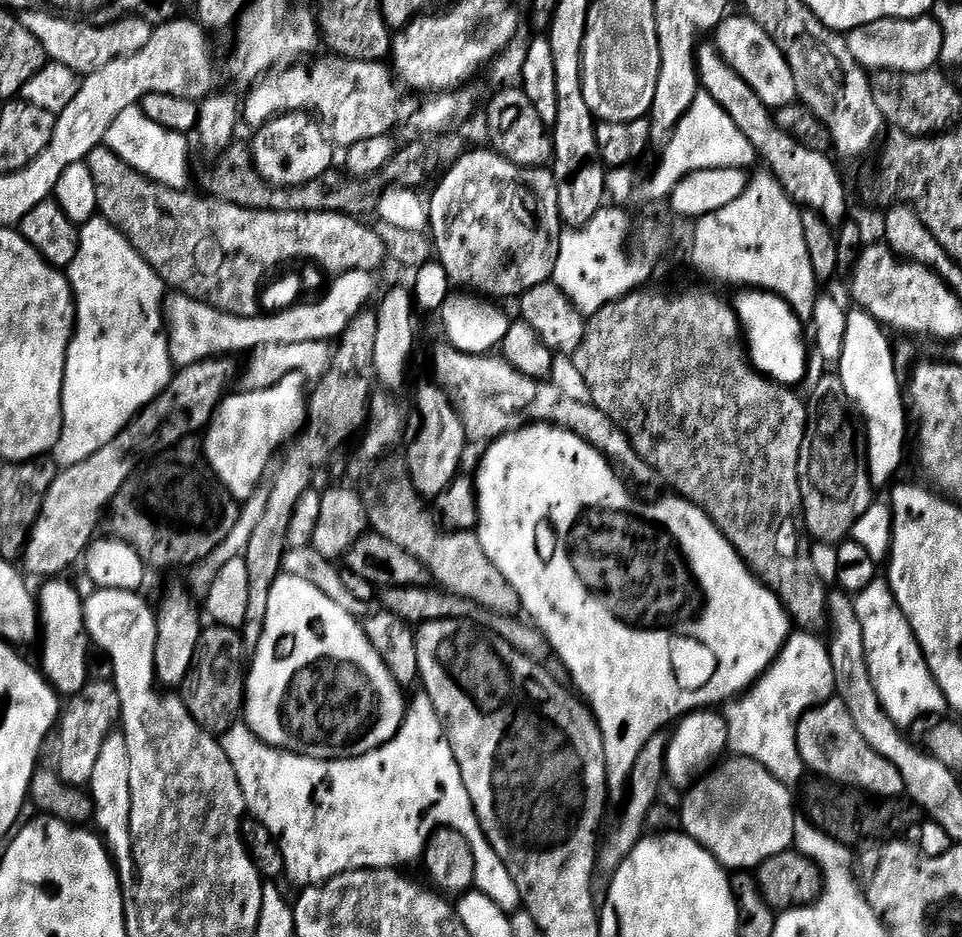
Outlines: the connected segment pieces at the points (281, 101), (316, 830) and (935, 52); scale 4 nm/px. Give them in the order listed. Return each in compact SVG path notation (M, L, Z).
M328 54L325 60L315 60L297 62L272 77L269 75L255 89L257 92L252 96L249 114L256 120L267 122L277 114L309 113L326 129L327 139L333 145L341 144L344 150L365 138L389 135L395 124L415 114L416 108L410 101L400 100L401 89L387 63L356 61L335 54Z
M426 692L416 695L407 705L404 721L400 724L398 734L390 740L390 742L381 746L378 750L367 752L361 756L350 756L347 758L321 758L319 755L301 754L298 752L289 752L278 748L272 748L269 744L264 744L258 739L251 730L248 729L247 723L237 722L228 732L223 733L222 743L226 754L230 758L230 762L236 765L236 777L244 791L246 808L249 813L252 812L257 816L259 823L264 829L282 841L282 851L284 853L284 872L294 883L300 884L301 889L310 888L313 884L325 884L330 878L341 876L347 872L354 870L362 870L363 868L395 868L399 869L400 864L408 864L411 860L419 861L424 855L424 848L428 845L428 840L440 828L453 828L456 833L460 833L470 846L470 852L474 860L474 876L473 887L495 902L504 912L512 914L521 907L522 901L520 891L514 878L512 878L507 863L494 850L492 844L488 840L488 836L481 828L480 819L474 810L473 799L470 798L470 792L466 788L465 780L462 778L461 768L454 758L452 747L448 737L444 731L443 717L439 711L439 707L435 700Z
M931 15L915 16L913 20L879 20L858 26L847 33L848 55L854 57L859 67L880 72L927 72L937 67L944 45L944 29Z

